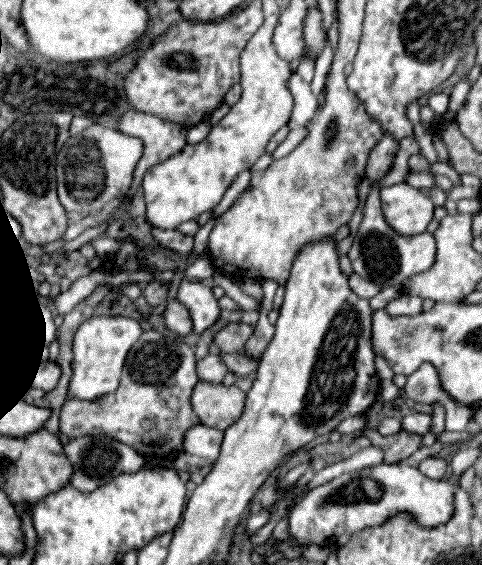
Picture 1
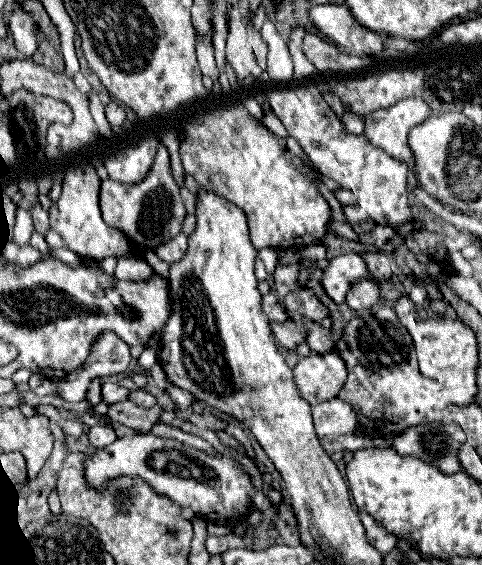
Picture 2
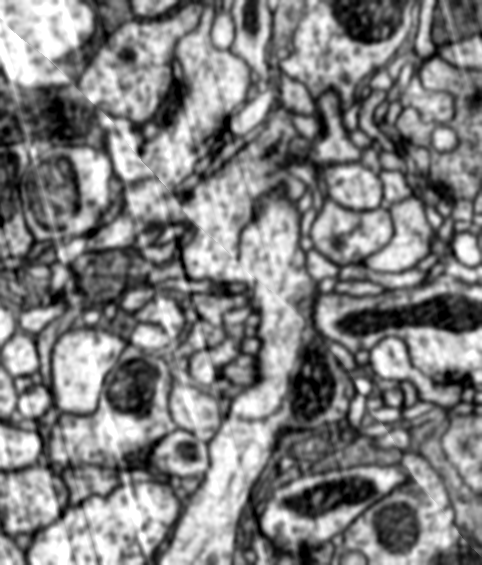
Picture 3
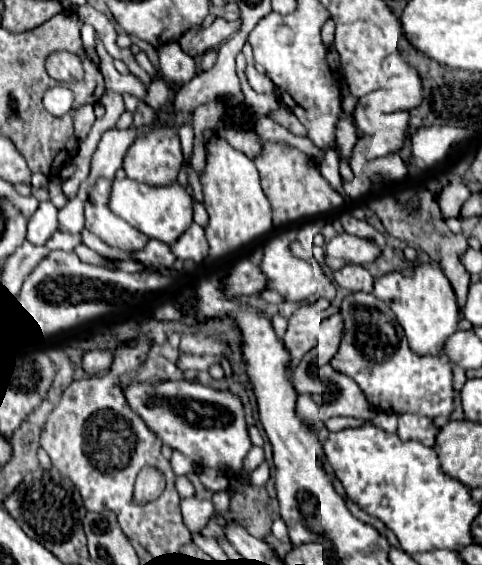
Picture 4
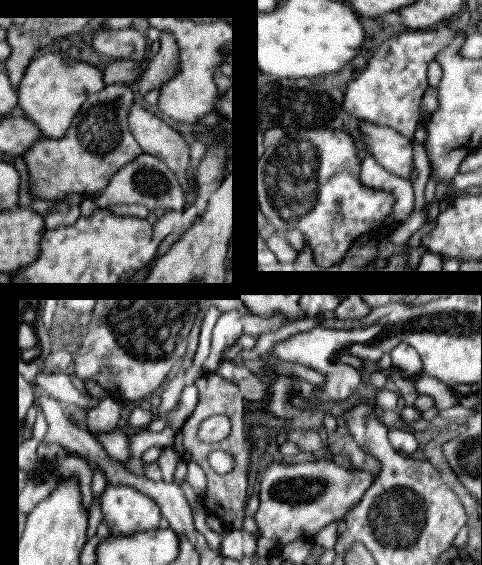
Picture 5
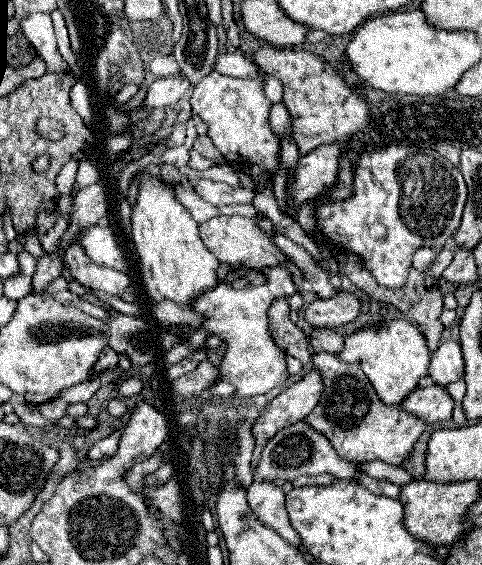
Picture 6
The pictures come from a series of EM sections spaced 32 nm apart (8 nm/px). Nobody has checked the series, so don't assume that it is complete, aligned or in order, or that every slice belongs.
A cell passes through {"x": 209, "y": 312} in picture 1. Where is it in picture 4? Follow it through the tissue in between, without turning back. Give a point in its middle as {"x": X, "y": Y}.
{"x": 345, "y": 249}

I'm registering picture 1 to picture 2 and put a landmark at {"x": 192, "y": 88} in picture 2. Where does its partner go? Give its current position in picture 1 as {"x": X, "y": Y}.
{"x": 363, "y": 73}

